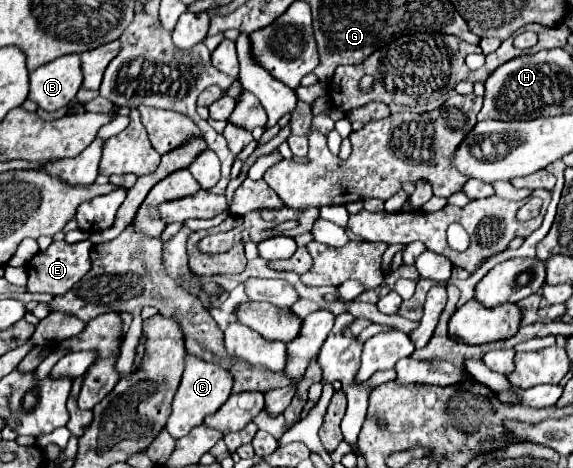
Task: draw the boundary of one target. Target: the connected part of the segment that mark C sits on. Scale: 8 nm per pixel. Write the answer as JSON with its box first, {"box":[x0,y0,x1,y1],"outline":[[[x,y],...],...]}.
{"box":[166,354,232,440],"outline":[[[188,354],[186,356],[186,370],[182,374],[180,388],[174,396],[172,414],[168,418],[166,430],[176,440],[186,436],[194,426],[200,426],[208,414],[216,412],[228,400],[230,392],[232,392],[232,374],[228,370],[224,370],[220,364],[210,364],[210,362],[204,362],[204,360]]]}

